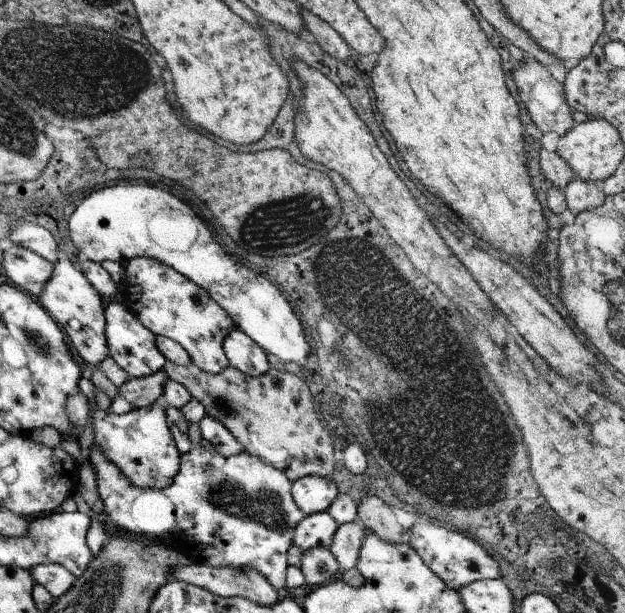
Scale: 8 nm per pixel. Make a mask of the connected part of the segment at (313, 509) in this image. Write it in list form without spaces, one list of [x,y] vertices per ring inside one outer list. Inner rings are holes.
[[[305,476],[292,484],[292,495],[305,515],[327,510],[339,493],[332,481],[321,476]]]

